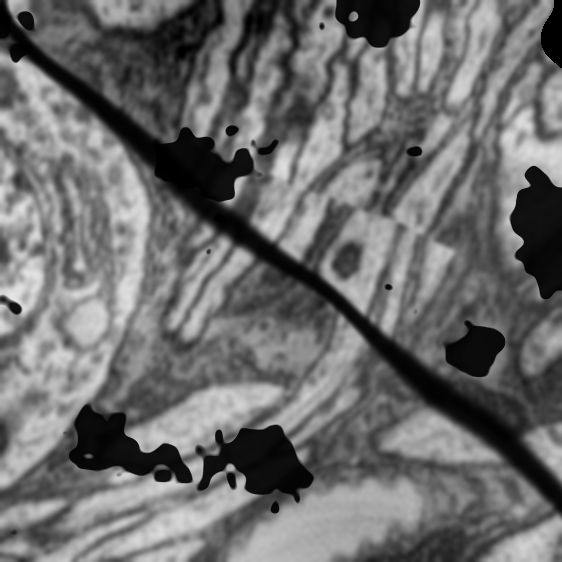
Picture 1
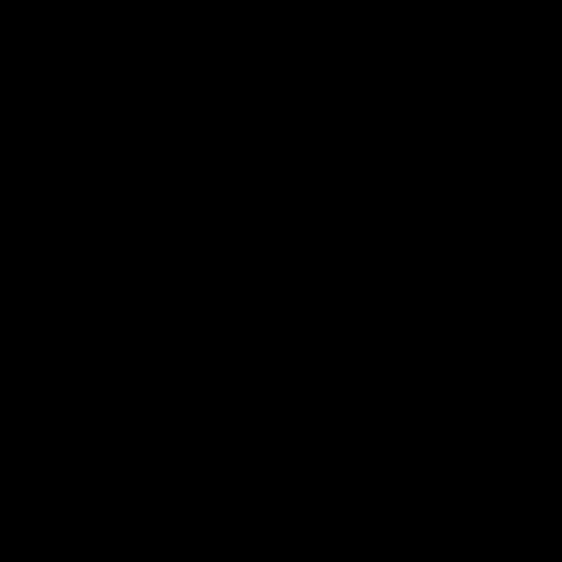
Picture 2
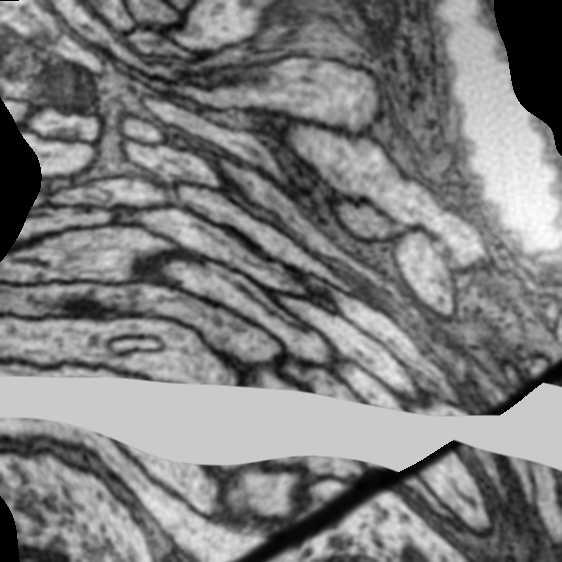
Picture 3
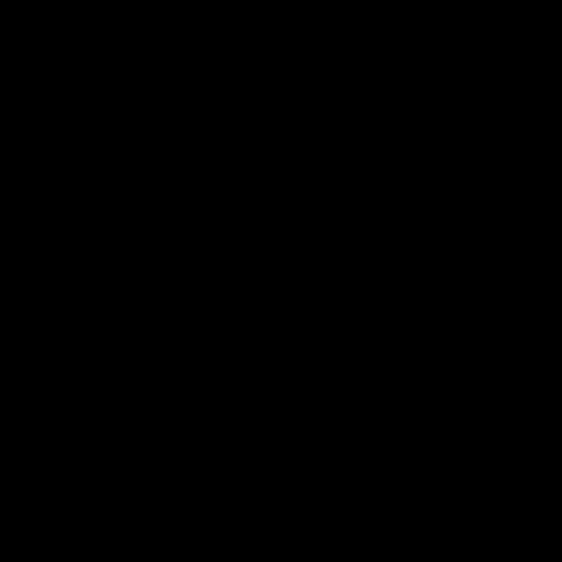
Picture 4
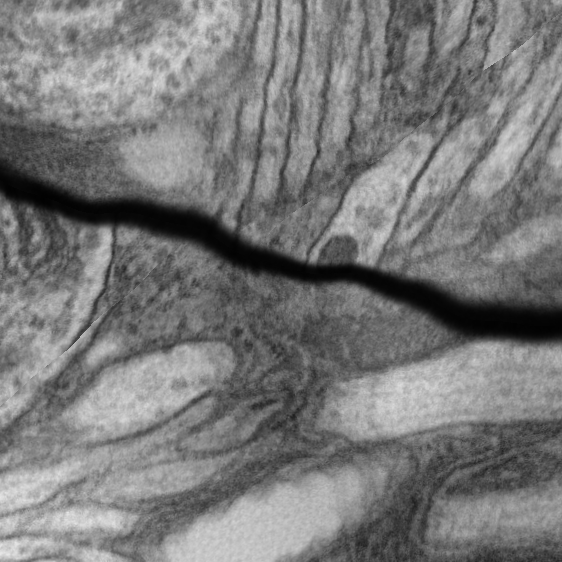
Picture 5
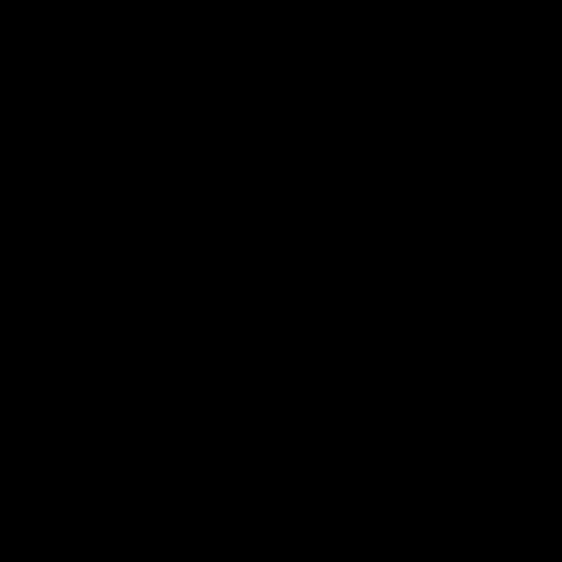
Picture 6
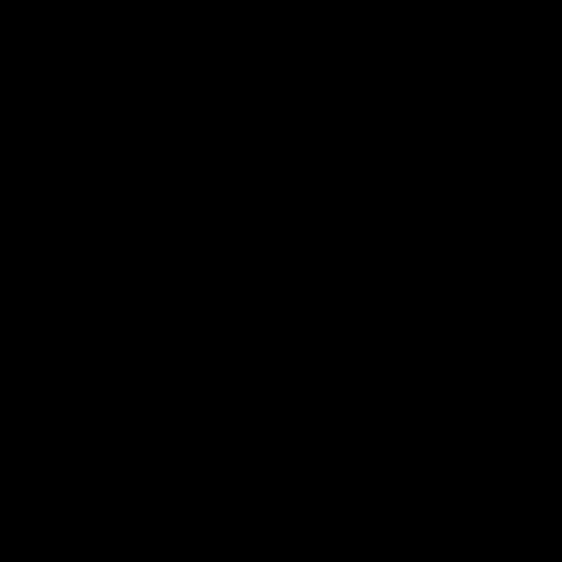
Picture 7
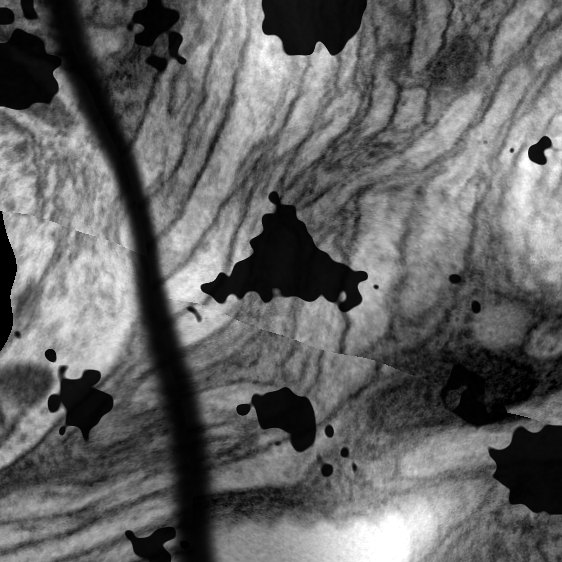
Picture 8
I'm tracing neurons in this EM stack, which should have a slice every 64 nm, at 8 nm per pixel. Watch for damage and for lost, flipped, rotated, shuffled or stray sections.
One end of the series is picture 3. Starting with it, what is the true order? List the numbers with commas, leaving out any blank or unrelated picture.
3, 8, 1, 5

